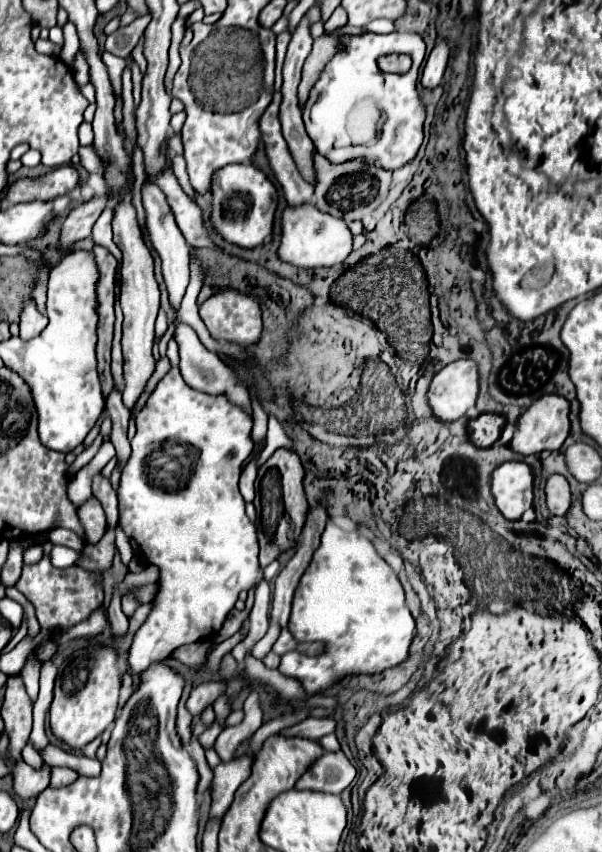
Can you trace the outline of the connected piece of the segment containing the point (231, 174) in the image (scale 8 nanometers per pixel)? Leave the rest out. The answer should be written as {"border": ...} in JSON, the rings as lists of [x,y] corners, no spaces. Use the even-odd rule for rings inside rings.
{"border":[[[226,165],[214,173],[212,193],[212,225],[220,235],[240,247],[252,249],[264,243],[274,229],[274,213],[278,207],[278,189],[274,183],[254,165]]]}

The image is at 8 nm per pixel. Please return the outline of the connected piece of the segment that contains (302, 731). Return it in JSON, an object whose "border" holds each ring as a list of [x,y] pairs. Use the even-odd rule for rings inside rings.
{"border":[[[308,717],[302,723],[298,723],[298,725],[290,727],[290,729],[284,729],[282,733],[284,735],[306,737],[306,739],[312,739],[312,741],[320,741],[324,735],[334,733],[334,731],[336,731],[336,721],[334,719],[314,719],[314,717]]]}

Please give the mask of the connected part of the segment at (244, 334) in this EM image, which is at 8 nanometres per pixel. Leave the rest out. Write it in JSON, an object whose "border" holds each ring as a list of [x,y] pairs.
{"border":[[[226,289],[222,293],[212,295],[210,299],[206,299],[200,305],[200,317],[216,341],[226,341],[226,343],[238,345],[254,345],[260,341],[262,309],[260,309],[260,303],[246,293]]]}

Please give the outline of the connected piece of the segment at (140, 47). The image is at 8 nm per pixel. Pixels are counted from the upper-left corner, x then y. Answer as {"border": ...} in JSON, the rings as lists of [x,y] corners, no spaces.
{"border":[[[142,35],[142,39],[138,41],[138,45],[134,47],[132,57],[138,61],[138,65],[140,65],[142,73],[146,73],[146,69],[148,69],[148,61],[146,61],[146,57],[144,57],[144,35]]]}

